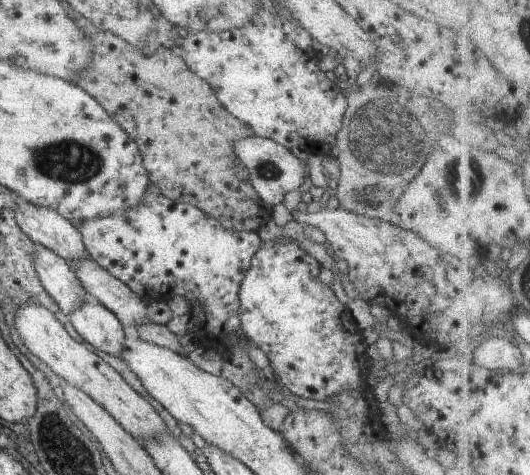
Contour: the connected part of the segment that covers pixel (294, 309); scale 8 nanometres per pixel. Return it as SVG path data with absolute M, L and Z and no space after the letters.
M296 240L261 241L260 250L240 283L240 328L248 340L267 354L273 374L292 394L314 400L328 401L344 390L359 390L362 372L366 370L365 337L351 312L343 305L331 287L318 278L320 264L300 248Z

